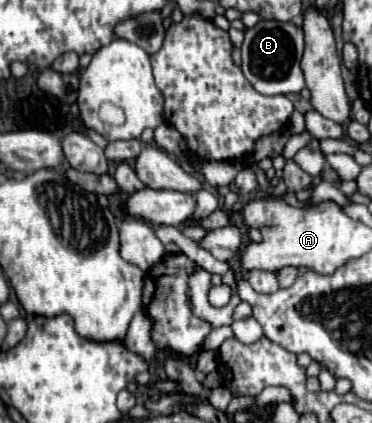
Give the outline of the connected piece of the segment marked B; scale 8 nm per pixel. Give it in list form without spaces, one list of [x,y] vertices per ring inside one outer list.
[[[258,21],[252,29],[244,31],[242,43],[242,71],[252,87],[262,95],[288,95],[300,91],[304,87],[304,75],[300,69],[300,59],[304,53],[304,33],[294,23],[280,23],[280,21]]]

